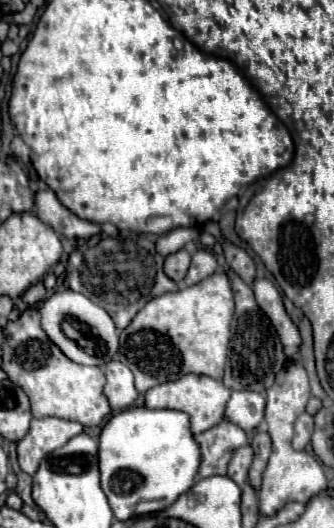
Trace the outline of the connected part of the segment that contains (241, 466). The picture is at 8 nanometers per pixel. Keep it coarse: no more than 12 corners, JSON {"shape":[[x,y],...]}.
{"shape":[[251,446],[239,448],[227,468],[227,476],[245,488],[253,460]]}

